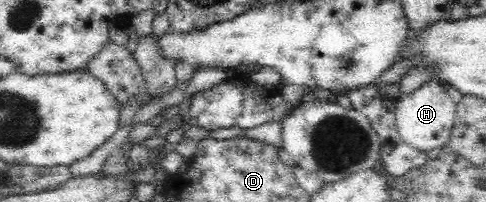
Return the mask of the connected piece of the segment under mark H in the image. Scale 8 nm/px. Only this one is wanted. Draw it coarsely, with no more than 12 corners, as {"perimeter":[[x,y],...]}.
{"perimeter":[[433,80],[401,95],[401,140],[425,153],[447,146],[451,94]]}

